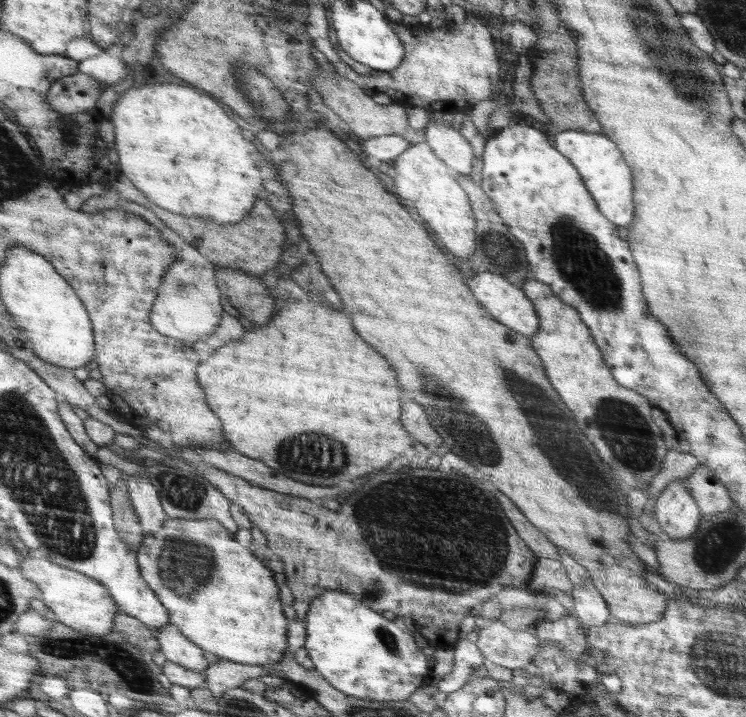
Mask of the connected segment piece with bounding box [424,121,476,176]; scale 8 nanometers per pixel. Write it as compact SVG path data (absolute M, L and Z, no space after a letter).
M428 122L424 138L432 152L449 166L451 172L469 176L476 156L470 143L457 130L444 122Z

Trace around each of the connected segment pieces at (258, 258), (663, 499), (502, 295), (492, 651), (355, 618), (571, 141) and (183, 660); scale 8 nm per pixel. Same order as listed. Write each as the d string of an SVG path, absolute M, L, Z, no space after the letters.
M123 174L112 182L111 191L152 210L168 228L183 236L200 254L210 258L217 266L241 268L250 274L260 276L267 270L274 269L278 265L282 251L286 250L284 228L280 220L274 216L274 210L264 200L256 200L256 206L252 208L252 212L248 212L248 216L245 216L242 222L222 226L203 218L179 215L160 208L146 198L146 195Z
M683 478L670 483L658 496L654 514L663 530L663 537L676 540L690 538L702 519Z
M488 271L476 273L472 280L468 280L468 286L476 300L500 324L529 337L539 330L535 306L520 286Z
M488 620L483 629L478 630L475 645L483 658L504 668L525 668L539 652L540 644L533 631L512 630L501 620Z
M326 589L310 601L305 616L305 648L316 669L334 688L370 701L406 701L416 692L428 674L428 658L415 643L415 638L394 626L392 620L374 612L345 591Z
M563 130L555 134L554 146L576 167L598 210L616 226L626 226L634 218L633 180L620 150L604 134L581 130Z
M168 623L154 632L154 635L159 642L159 650L168 661L205 674L209 663L203 655L203 648L190 642L177 626Z

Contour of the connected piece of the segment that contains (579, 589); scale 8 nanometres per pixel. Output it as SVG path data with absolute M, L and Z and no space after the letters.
M590 578L580 586L573 586L573 612L577 619L587 628L602 626L610 617L608 605L597 591Z

